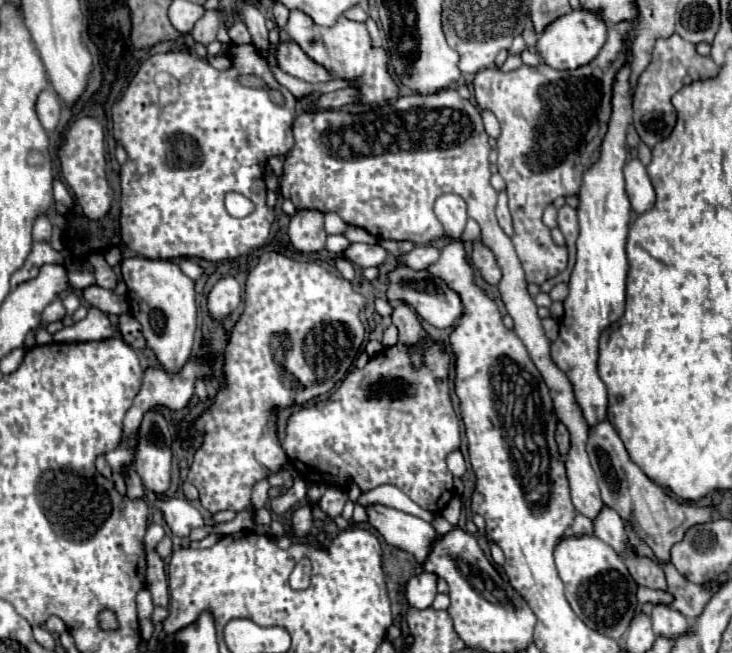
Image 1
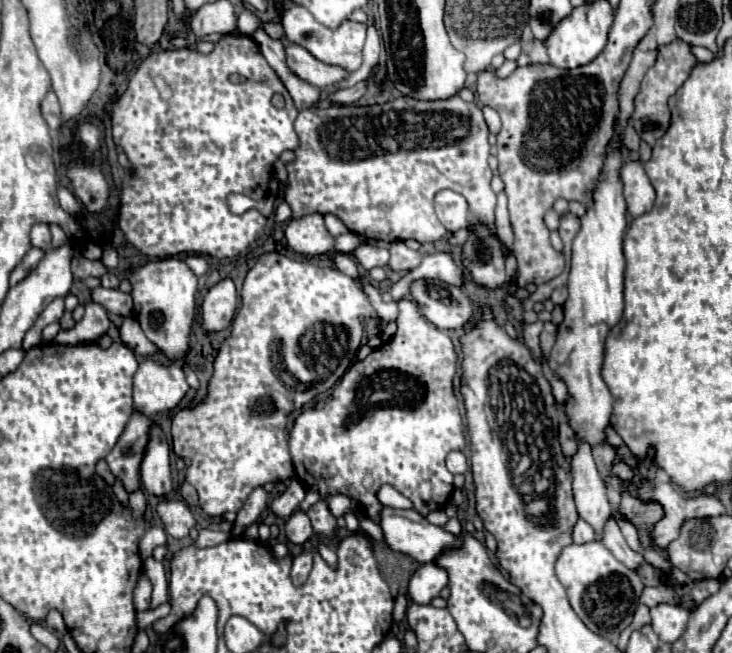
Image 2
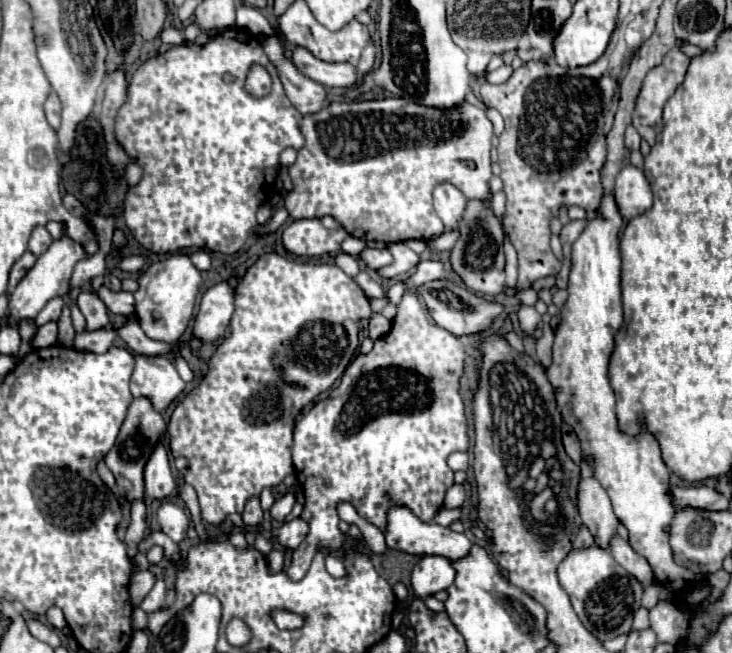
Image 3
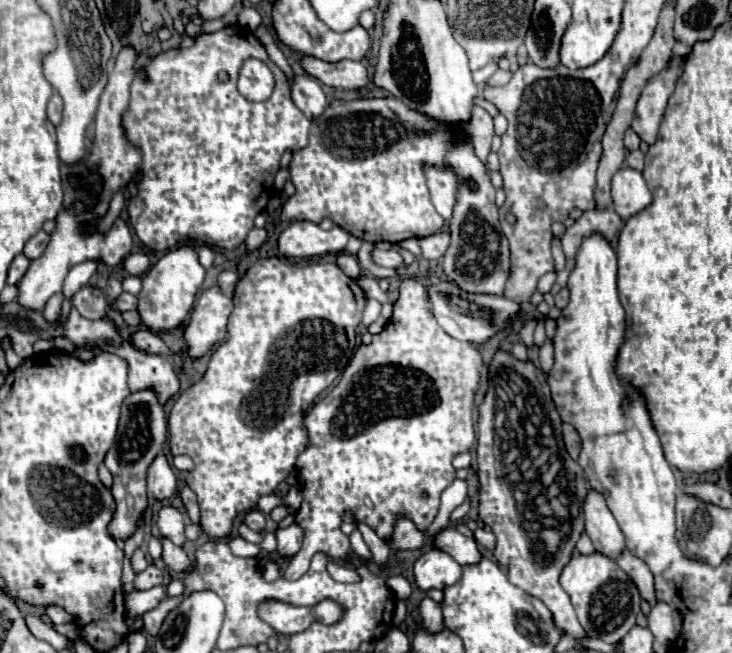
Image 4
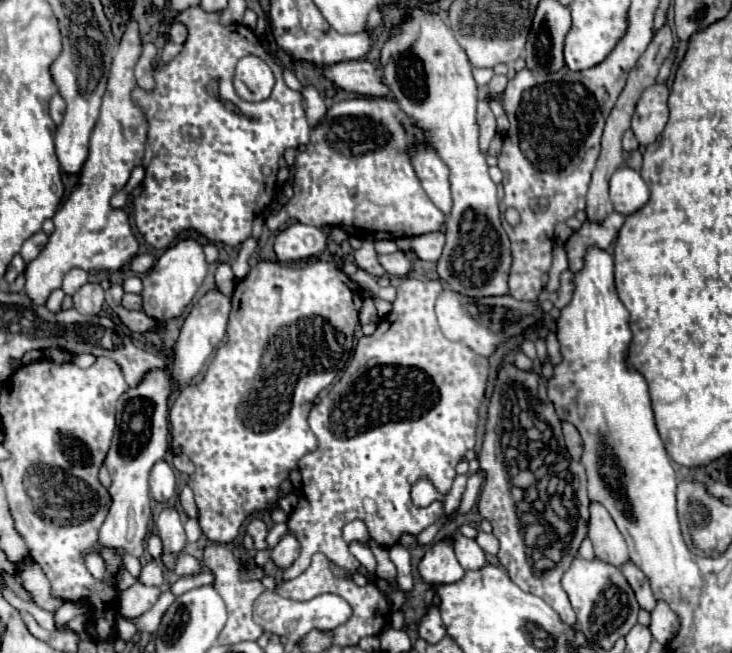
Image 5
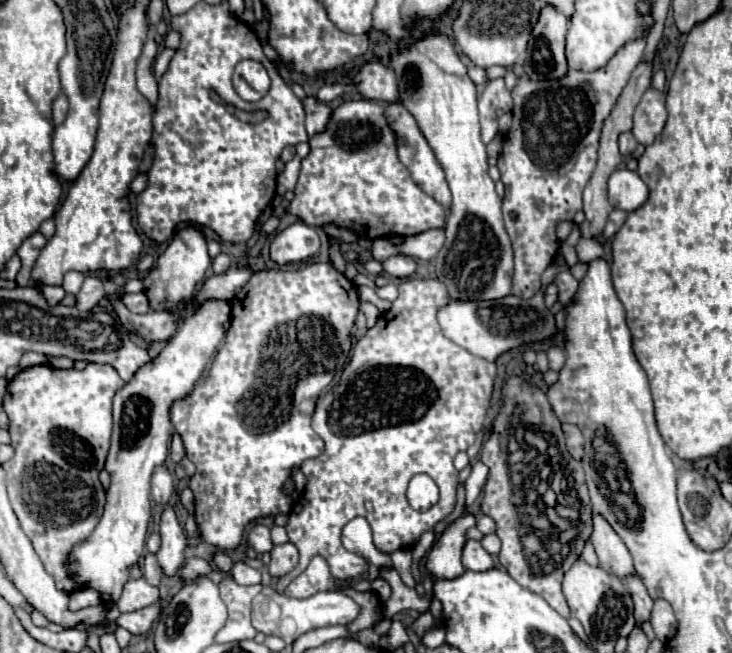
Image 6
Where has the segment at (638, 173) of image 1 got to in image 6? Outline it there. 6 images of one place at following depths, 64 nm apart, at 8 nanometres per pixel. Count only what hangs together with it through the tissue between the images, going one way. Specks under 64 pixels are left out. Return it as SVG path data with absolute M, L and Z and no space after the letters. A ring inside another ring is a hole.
M626 168L616 170L608 180L608 202L612 208L632 212L640 208L648 198L648 186L636 172Z

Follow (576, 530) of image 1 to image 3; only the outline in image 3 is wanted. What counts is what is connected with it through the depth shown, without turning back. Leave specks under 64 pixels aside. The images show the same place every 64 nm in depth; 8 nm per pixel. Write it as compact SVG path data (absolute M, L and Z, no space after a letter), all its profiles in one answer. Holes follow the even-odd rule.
M582 526L578 536L576 536L576 540L574 540L574 548L590 548L590 546L594 546L594 538L590 536L588 528Z

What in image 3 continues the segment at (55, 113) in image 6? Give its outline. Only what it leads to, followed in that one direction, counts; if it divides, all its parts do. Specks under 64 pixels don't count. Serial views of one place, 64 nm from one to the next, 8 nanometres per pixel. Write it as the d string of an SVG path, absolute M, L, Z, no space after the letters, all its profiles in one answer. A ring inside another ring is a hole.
M52 92L50 96L48 96L48 100L46 100L46 104L44 104L44 112L46 112L46 120L48 120L48 124L56 130L58 128L58 124L60 124L60 98L58 98L58 94L56 92Z

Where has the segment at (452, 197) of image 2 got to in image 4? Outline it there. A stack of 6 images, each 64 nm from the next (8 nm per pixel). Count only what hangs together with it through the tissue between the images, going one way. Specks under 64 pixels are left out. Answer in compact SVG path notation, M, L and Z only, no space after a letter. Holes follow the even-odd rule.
M424 166L424 176L430 188L430 198L434 208L444 220L450 220L456 200L456 180L452 170L440 166Z

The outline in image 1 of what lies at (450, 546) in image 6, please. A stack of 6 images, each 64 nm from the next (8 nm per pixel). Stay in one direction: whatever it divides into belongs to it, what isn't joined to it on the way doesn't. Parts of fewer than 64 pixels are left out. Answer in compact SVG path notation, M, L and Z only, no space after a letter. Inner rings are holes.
M422 572L414 578L410 578L410 582L406 586L408 604L416 606L416 608L432 606L432 600L438 594L436 586L438 586L438 574L434 574L434 572Z

